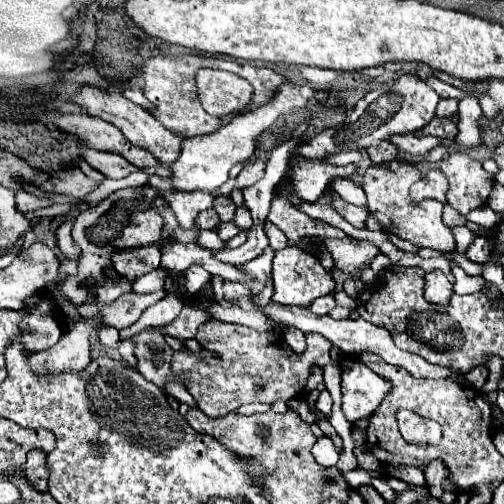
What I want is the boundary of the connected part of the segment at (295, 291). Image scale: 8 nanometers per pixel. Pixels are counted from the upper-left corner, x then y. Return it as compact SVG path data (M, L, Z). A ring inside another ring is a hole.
M289 246L275 252L273 284L275 284L275 294L271 300L279 304L289 304L289 306L309 306L315 298L333 294L335 290L335 280L327 270L323 270L319 258L315 254L305 252L299 246Z

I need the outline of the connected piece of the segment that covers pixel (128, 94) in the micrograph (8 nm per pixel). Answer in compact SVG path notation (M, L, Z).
M126 88L123 90L122 95L129 101L145 109L150 110L154 108L154 105L145 98L140 89Z

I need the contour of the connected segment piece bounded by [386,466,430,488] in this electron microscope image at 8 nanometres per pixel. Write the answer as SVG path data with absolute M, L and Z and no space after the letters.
M386 466L386 471L391 474L393 477L403 480L409 484L415 485L425 485L428 488L430 487L427 483L422 471L413 466Z

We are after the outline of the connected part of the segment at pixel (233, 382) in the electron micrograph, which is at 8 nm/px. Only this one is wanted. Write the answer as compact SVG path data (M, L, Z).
M213 318L199 326L195 340L201 344L203 352L175 350L171 358L171 372L195 398L197 408L209 418L227 416L249 402L273 404L277 400L299 398L305 390L311 368L323 368L331 360L329 352L333 346L321 334L305 334L305 352L289 352L289 358L293 358L295 364L285 364L285 338L281 332L273 330L269 334L261 334L253 328Z

